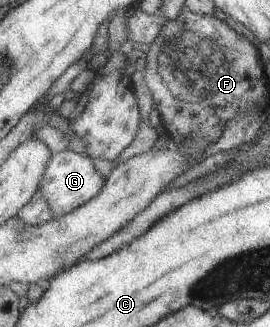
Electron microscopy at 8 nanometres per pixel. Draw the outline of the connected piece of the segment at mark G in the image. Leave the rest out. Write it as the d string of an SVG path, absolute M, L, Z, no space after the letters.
M64 149L58 153L51 153L48 157L37 192L42 193L53 216L60 217L89 201L102 189L102 185L104 177L94 169L93 161L88 156Z

